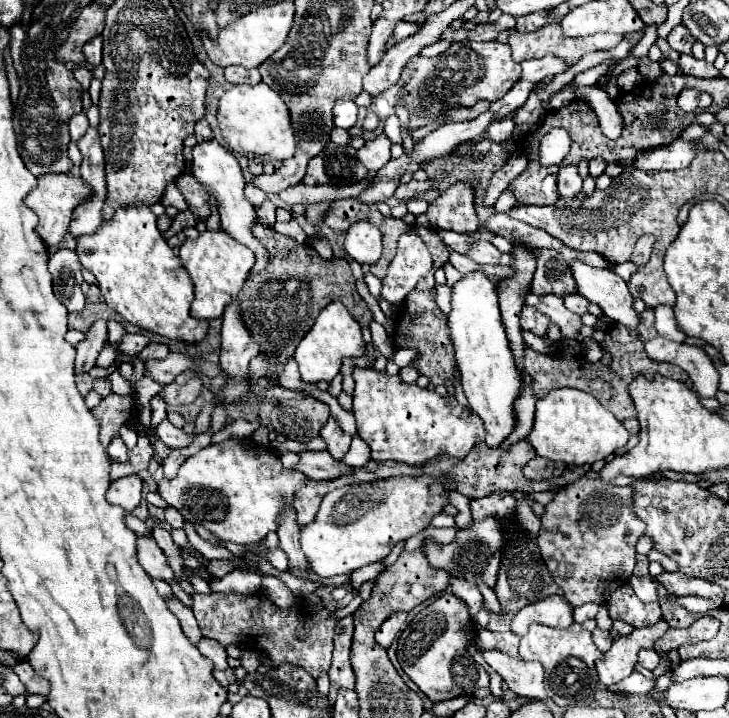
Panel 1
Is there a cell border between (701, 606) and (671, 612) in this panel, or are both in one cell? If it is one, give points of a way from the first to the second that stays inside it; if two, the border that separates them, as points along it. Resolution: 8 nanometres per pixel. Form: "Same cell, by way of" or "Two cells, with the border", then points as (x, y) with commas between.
Two cells, with the border (673, 596), (672, 600), (674, 602), (677, 602), (681, 606), (684, 606), (686, 609), (688, 609), (688, 611), (694, 614), (698, 614), (700, 616)

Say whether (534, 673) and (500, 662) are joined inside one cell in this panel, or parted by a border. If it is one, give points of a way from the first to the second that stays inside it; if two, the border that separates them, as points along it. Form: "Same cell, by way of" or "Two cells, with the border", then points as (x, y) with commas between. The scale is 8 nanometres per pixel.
Same cell, by way of (518, 670)

